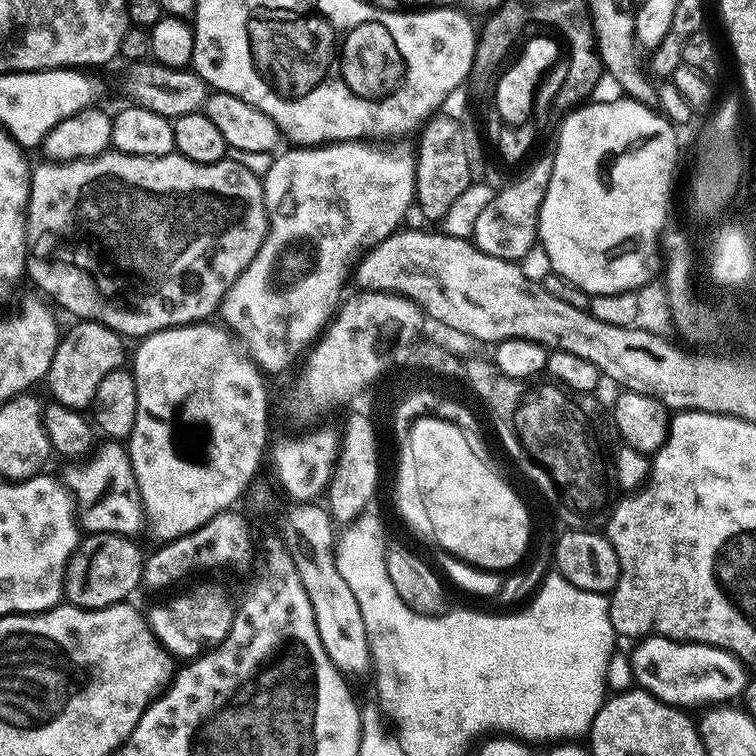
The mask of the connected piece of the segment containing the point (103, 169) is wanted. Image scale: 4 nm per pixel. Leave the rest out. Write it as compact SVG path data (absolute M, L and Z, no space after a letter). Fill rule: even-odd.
M109 150L92 156L89 160L65 160L63 162L43 162L31 169L32 185L28 195L26 214L26 242L28 262L26 276L33 280L53 305L61 304L70 315L80 320L93 320L113 328L125 338L143 338L160 332L164 328L181 328L183 324L195 324L209 319L217 311L224 294L240 277L242 270L250 266L254 254L262 246L268 233L268 211L264 202L264 185L261 177L255 176L246 166L234 158L225 158L213 164L190 162L190 158L179 154L170 156L135 156L125 152Z

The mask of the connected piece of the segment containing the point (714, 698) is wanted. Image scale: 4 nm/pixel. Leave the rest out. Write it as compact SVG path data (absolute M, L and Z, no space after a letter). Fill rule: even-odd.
M653 635L643 637L637 644L629 655L633 681L672 707L690 710L692 706L702 704L724 704L731 701L730 698L737 699L747 688L748 674L744 665L735 655L721 648Z

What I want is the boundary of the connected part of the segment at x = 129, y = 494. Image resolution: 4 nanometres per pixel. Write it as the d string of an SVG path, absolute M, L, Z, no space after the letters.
M104 442L104 445L89 460L72 462L62 475L63 483L72 494L74 516L85 533L116 532L128 536L145 525L140 495L136 489L136 479L132 460L127 447L120 442Z

